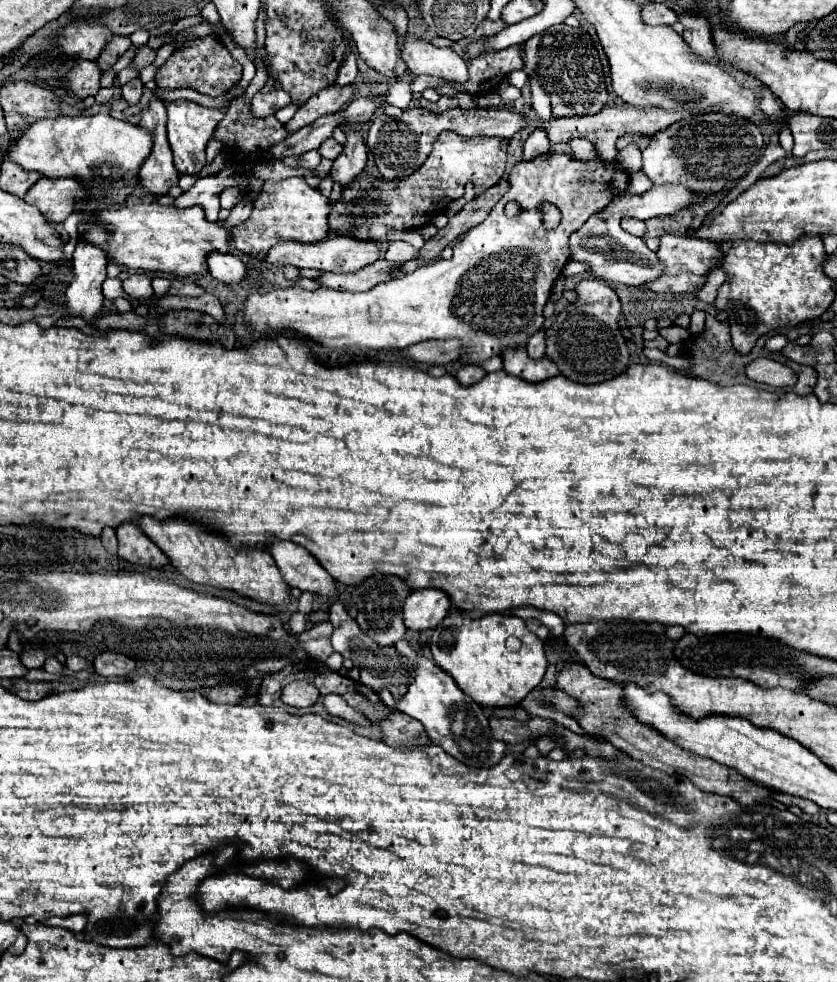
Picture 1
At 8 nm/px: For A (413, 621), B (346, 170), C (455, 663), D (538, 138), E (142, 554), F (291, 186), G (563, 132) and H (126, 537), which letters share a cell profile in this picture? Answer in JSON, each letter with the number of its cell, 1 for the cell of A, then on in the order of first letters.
{"A":1,"B":2,"C":3,"D":4,"E":5,"F":6,"G":7,"H":5}

